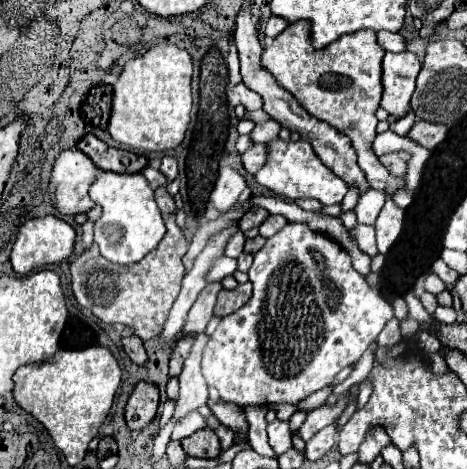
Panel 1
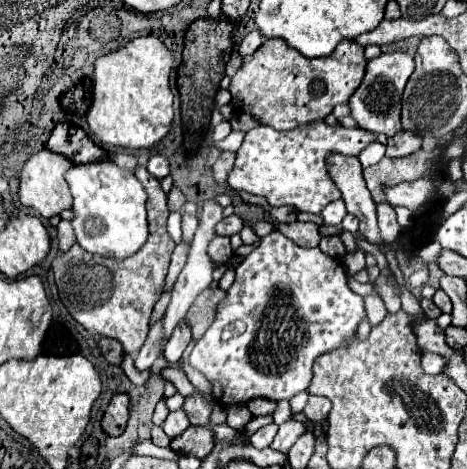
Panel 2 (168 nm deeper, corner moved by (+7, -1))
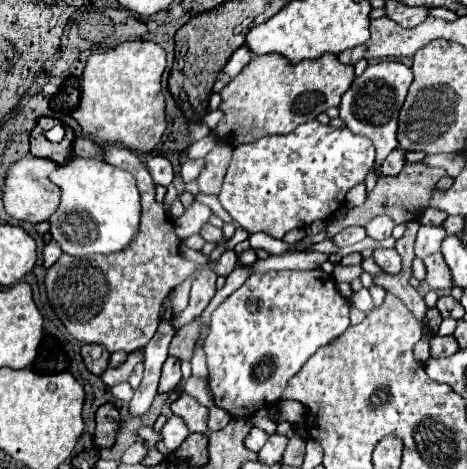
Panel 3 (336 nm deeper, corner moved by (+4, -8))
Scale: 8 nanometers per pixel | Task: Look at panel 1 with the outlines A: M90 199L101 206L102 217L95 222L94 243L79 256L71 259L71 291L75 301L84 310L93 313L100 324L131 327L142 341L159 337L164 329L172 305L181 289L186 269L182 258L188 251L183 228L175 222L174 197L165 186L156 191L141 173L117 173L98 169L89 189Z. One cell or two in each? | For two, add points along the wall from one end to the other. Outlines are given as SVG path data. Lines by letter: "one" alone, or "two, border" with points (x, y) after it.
A: two, border (154, 191), (166, 228), (155, 248), (135, 262), (120, 264), (106, 259), (94, 242)

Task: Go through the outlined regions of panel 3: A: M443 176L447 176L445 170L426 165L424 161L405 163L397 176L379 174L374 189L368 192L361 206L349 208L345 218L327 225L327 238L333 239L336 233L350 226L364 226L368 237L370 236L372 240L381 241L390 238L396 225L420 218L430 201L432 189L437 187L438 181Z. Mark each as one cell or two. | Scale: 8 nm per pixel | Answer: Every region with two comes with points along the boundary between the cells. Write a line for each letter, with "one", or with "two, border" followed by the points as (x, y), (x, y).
A: two, border (396, 224), (387, 215), (379, 214), (365, 227)

